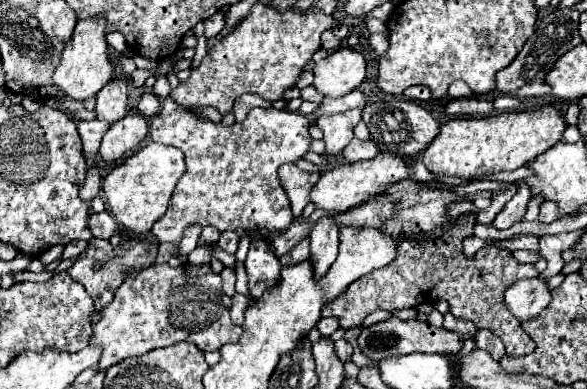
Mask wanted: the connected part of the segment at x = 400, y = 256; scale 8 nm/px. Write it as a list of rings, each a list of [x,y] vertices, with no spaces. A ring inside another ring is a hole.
[[[406,178],[406,180],[400,180],[396,184],[386,186],[380,194],[370,196],[362,204],[358,204],[354,208],[348,208],[342,214],[332,216],[338,228],[342,228],[342,226],[364,228],[366,226],[366,228],[376,228],[376,230],[380,230],[380,232],[396,238],[396,258],[388,266],[384,266],[384,268],[380,268],[380,270],[376,270],[372,274],[366,274],[366,276],[358,278],[338,298],[334,298],[332,302],[326,302],[324,308],[322,308],[322,316],[338,316],[340,318],[340,326],[348,330],[348,328],[354,328],[354,326],[362,324],[364,318],[368,314],[372,314],[374,310],[390,310],[390,312],[394,312],[394,310],[400,310],[400,308],[418,308],[420,304],[436,304],[438,300],[446,300],[450,304],[450,312],[452,312],[454,318],[458,318],[458,320],[472,320],[476,324],[476,328],[480,328],[480,330],[486,328],[492,334],[496,334],[504,342],[508,356],[530,354],[536,344],[520,328],[520,320],[516,320],[504,308],[504,290],[508,286],[512,286],[514,282],[522,280],[522,278],[536,278],[538,270],[532,264],[520,264],[508,250],[500,250],[496,246],[484,246],[472,258],[468,258],[462,252],[462,242],[466,238],[474,236],[476,214],[472,214],[472,212],[470,214],[462,214],[450,226],[450,222],[446,222],[446,220],[450,220],[448,218],[448,206],[452,202],[458,202],[458,200],[470,200],[474,204],[474,208],[482,210],[482,208],[490,206],[492,192],[484,190],[484,192],[474,192],[474,194],[464,194],[462,196],[462,194],[458,194],[454,190],[440,188],[440,186],[444,186],[444,184],[440,184],[438,180],[416,182],[412,178]],[[434,230],[442,230],[442,236],[438,236],[438,238],[424,238],[426,232],[434,232]]]

